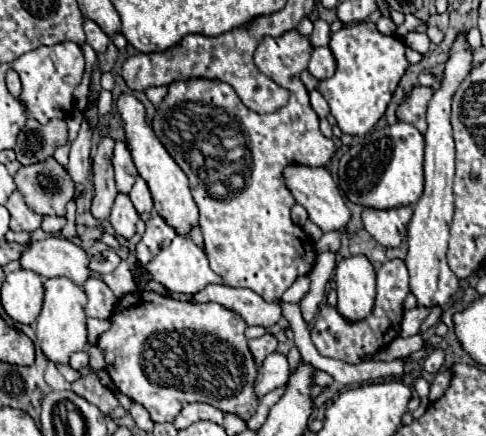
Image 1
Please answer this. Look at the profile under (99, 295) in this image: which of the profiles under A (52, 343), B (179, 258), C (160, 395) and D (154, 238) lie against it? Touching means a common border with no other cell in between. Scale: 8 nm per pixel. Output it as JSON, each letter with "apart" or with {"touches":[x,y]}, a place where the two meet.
{"A":{"touches":[86,302]},"B":"apart","C":{"touches":[113,309]},"D":"apart"}

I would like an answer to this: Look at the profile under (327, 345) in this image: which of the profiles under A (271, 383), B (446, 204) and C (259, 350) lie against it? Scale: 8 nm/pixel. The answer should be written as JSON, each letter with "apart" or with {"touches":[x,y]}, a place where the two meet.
{"A":"apart","B":{"touches":[408,275]},"C":"apart"}

